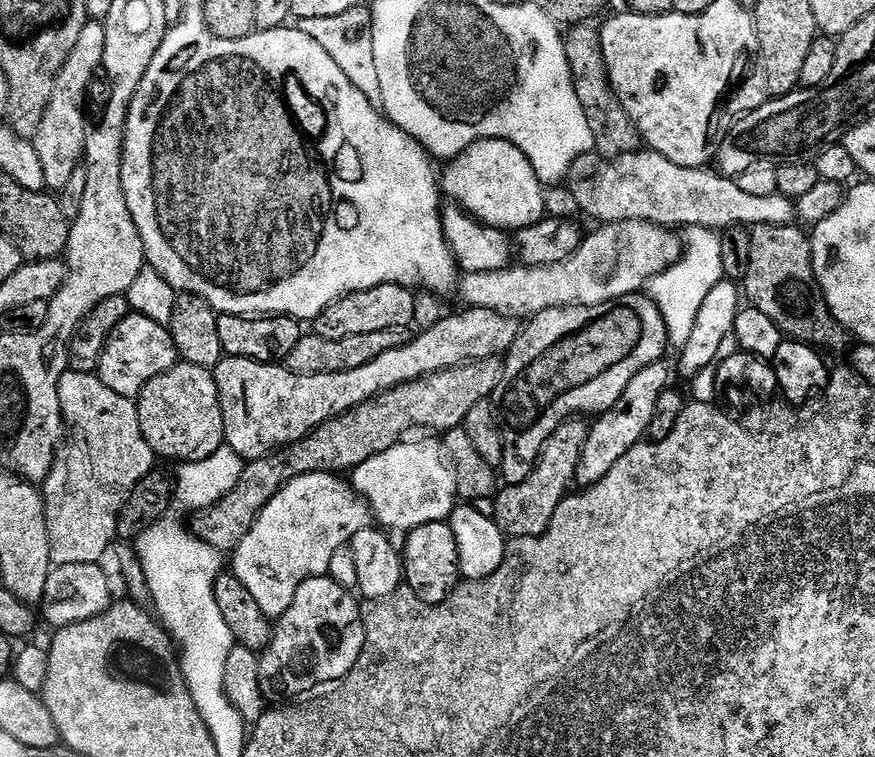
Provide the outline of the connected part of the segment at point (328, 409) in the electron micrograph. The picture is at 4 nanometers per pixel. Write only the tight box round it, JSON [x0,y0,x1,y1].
[214,355,350,462]

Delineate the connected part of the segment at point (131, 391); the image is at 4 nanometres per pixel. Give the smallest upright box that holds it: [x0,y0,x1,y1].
[96,312,179,399]

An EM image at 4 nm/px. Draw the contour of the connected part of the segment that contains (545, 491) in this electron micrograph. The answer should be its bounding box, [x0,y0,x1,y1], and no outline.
[490,426,588,537]

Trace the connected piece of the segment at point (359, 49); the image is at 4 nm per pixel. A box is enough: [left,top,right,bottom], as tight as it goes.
[298,6,383,109]

